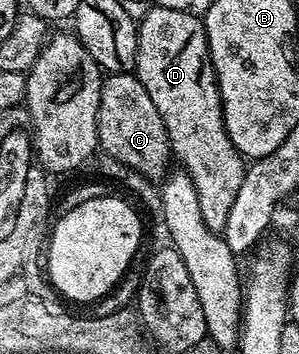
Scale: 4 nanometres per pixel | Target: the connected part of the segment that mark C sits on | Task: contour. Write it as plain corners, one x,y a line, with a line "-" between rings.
135,73
108,74
103,79
98,104
98,146
108,157
118,160
143,178
160,180
169,173
168,133
162,124
162,116
158,116
158,108
154,108
154,100
150,100

